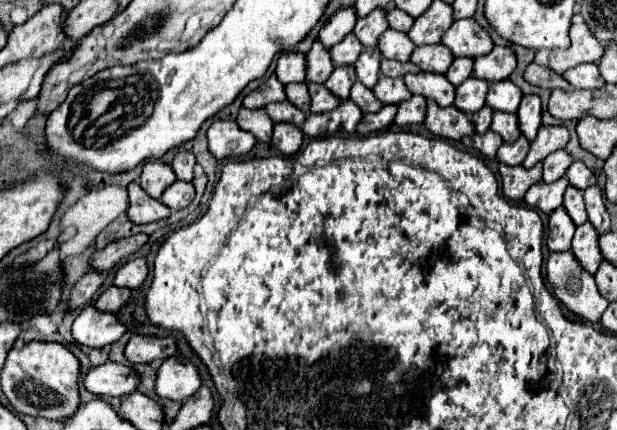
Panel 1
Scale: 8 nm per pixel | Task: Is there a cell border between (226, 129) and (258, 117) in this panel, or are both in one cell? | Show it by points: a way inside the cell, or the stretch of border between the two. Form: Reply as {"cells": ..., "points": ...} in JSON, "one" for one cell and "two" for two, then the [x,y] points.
{"cells":"two","points":[[236,121],[238,127],[251,132],[259,141],[259,144]]}

